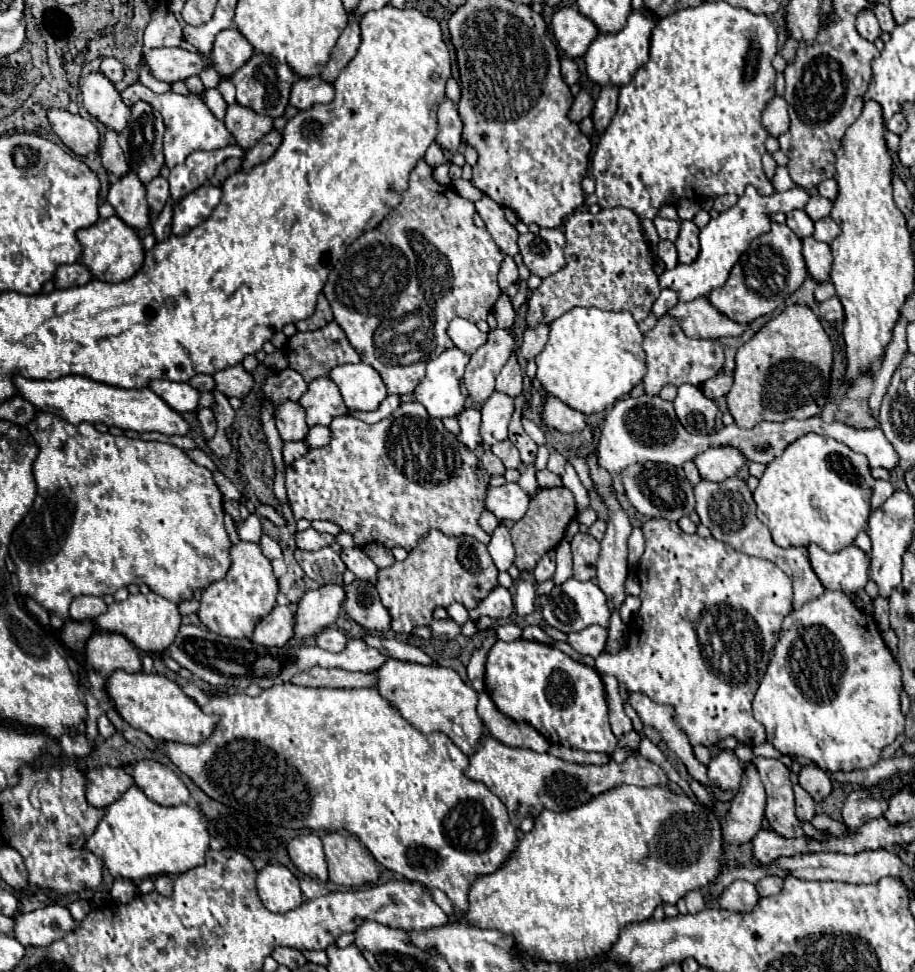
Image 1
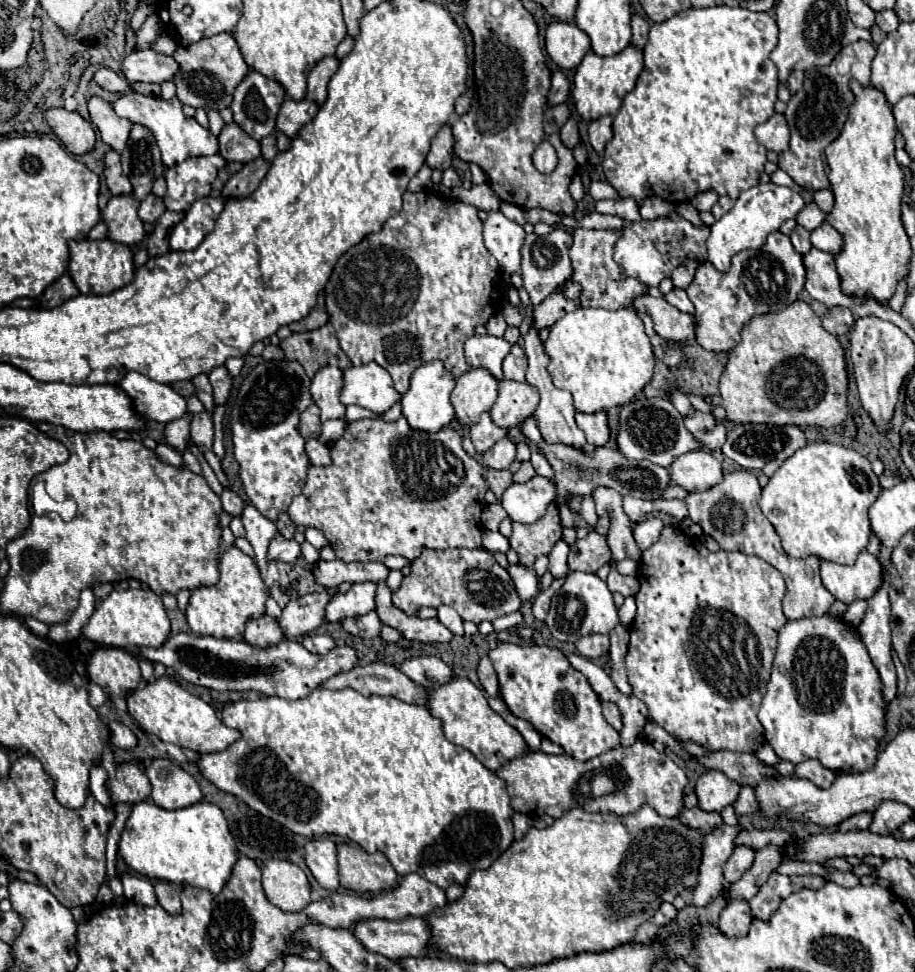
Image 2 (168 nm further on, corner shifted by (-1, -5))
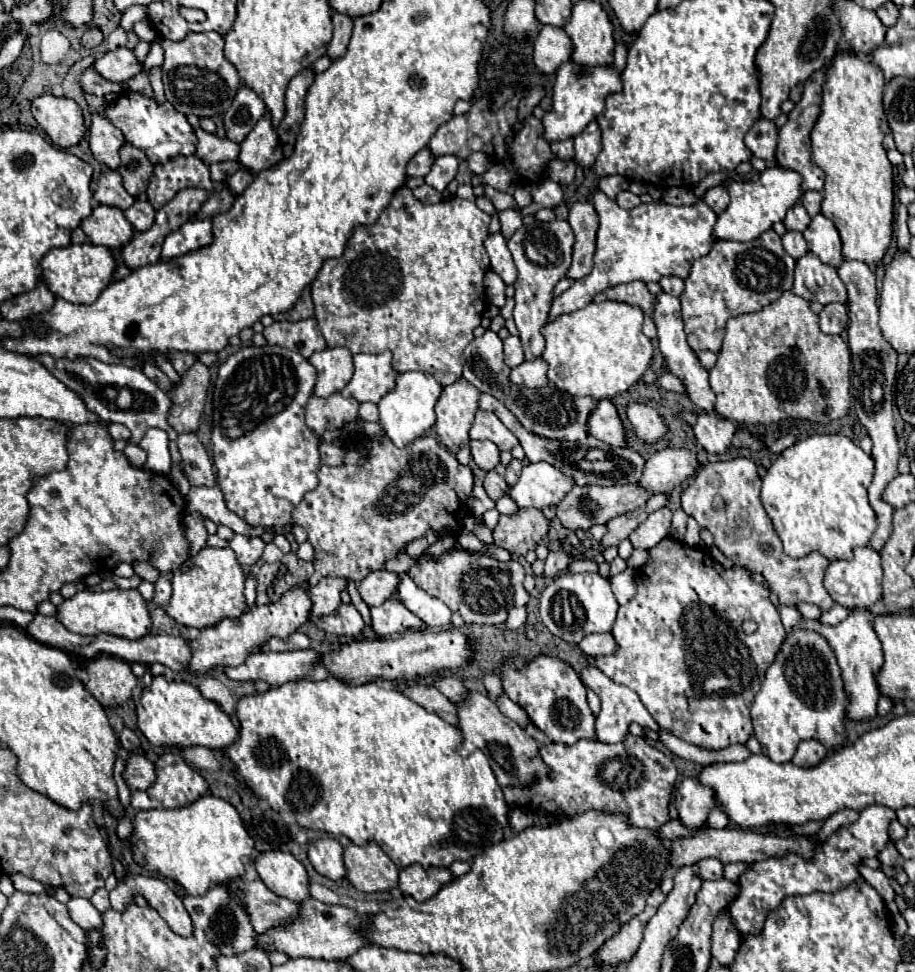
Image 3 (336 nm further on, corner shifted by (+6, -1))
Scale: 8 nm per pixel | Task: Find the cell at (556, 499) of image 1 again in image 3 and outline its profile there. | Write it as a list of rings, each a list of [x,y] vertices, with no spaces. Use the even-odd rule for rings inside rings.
[[[523,508],[511,516],[501,516],[497,528],[493,530],[493,538],[513,556],[525,556],[547,536],[549,526],[551,520],[545,518],[541,510]]]

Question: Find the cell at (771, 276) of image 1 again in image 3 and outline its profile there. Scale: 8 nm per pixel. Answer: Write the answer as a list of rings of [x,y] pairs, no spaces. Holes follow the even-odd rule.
[[[767,230],[751,242],[715,242],[707,256],[693,262],[685,280],[685,290],[679,296],[689,346],[693,350],[711,350],[717,354],[723,342],[725,322],[731,316],[757,312],[791,290],[793,270],[795,260],[785,252],[775,230]]]

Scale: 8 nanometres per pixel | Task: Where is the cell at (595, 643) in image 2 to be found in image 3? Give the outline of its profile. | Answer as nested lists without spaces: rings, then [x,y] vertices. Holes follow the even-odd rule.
[[[587,634],[581,642],[579,648],[587,654],[587,656],[605,656],[605,654],[613,654],[617,644],[613,640],[611,634]]]

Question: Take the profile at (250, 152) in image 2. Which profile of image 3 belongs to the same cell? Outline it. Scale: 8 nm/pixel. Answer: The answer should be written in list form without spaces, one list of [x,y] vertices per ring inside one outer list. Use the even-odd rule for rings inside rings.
[[[201,128],[195,130],[197,134],[197,156],[205,162],[205,164],[213,164],[213,162],[225,162],[225,160],[237,160],[239,154],[239,144],[229,140],[229,138],[219,138],[217,134],[209,134]]]

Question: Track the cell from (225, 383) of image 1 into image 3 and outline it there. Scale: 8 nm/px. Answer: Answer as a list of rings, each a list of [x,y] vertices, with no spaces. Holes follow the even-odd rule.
[[[195,362],[191,370],[181,376],[181,384],[175,388],[169,412],[169,424],[181,432],[195,432],[199,428],[199,420],[205,408],[205,398],[209,390],[211,374],[203,362]]]

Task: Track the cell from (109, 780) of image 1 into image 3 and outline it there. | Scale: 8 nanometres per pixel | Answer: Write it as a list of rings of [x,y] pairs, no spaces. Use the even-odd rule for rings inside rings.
[[[129,754],[123,770],[123,780],[129,786],[129,790],[147,790],[155,780],[155,768],[153,762],[147,762],[143,754]]]

